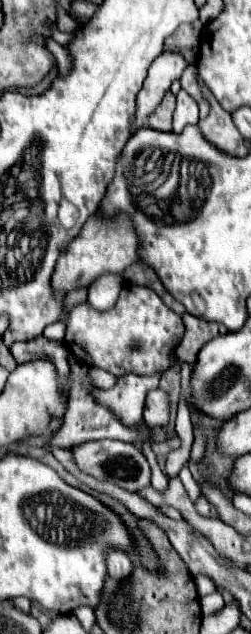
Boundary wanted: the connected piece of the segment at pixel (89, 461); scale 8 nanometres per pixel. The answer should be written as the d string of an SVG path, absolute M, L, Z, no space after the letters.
M90 441L90 443L82 443L78 447L72 449L78 467L100 479L100 481L110 481L122 489L128 491L138 491L150 485L150 465L144 457L144 453L134 445L134 443L124 443L124 441Z

